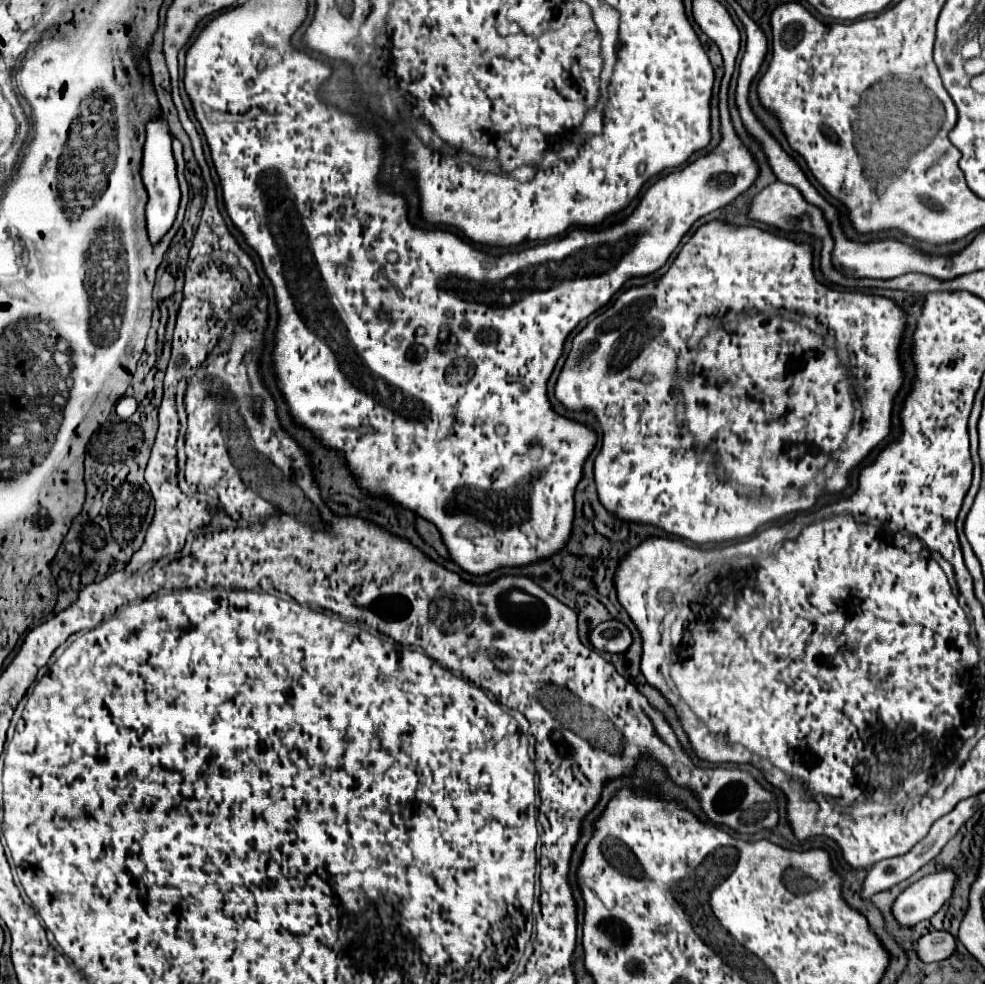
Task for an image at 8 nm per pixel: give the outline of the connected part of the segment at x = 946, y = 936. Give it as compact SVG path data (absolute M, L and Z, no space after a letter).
M932 931L918 941L918 957L924 963L948 959L956 949L956 937L948 931Z

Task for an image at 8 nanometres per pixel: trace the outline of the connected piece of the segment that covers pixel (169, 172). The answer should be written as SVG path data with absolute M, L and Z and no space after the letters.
M164 116L153 120L152 123L148 123L148 135L146 135L144 157L142 157L142 181L144 181L144 187L148 191L146 223L148 223L148 235L150 235L152 243L162 239L162 235L166 233L166 227L172 227L181 198L171 143L172 133Z

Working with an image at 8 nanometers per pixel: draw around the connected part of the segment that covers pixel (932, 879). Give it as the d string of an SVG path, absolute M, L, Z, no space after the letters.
M944 867L936 873L922 877L902 891L894 903L894 915L900 925L912 927L930 919L954 893L958 873L952 867Z

